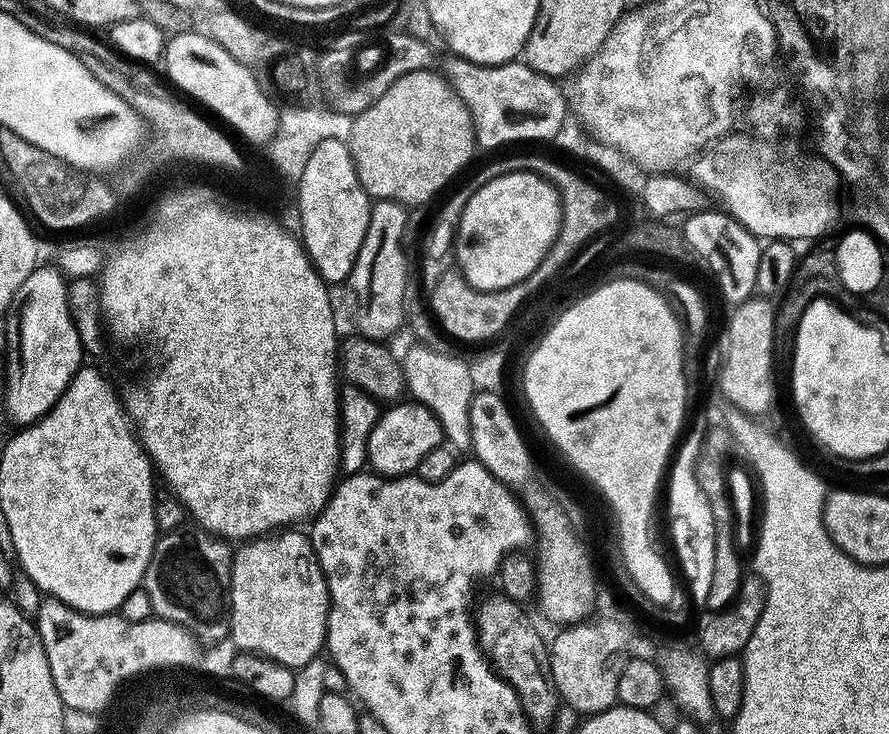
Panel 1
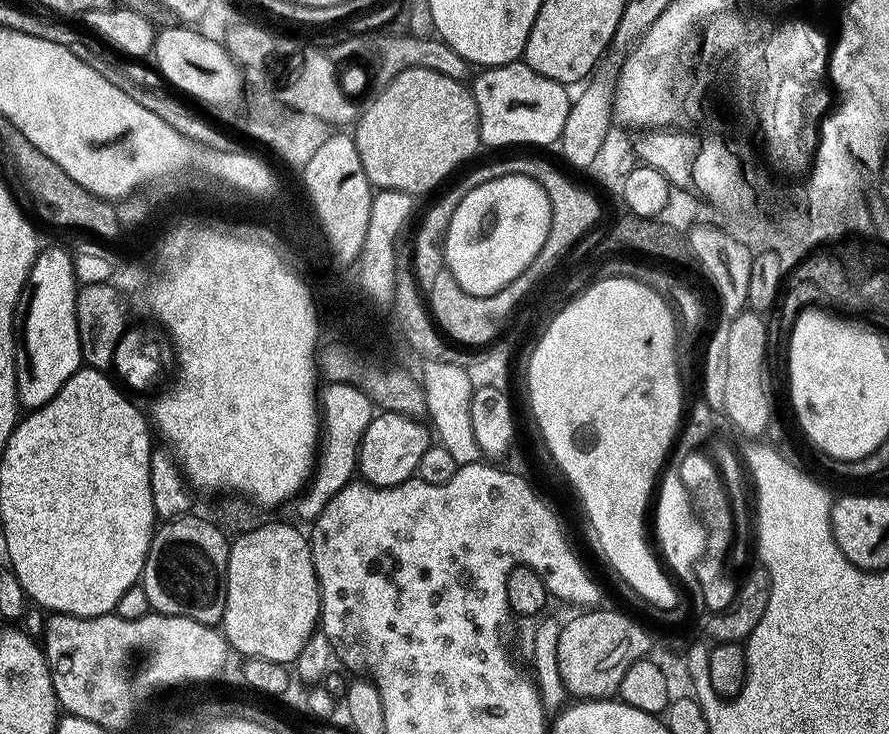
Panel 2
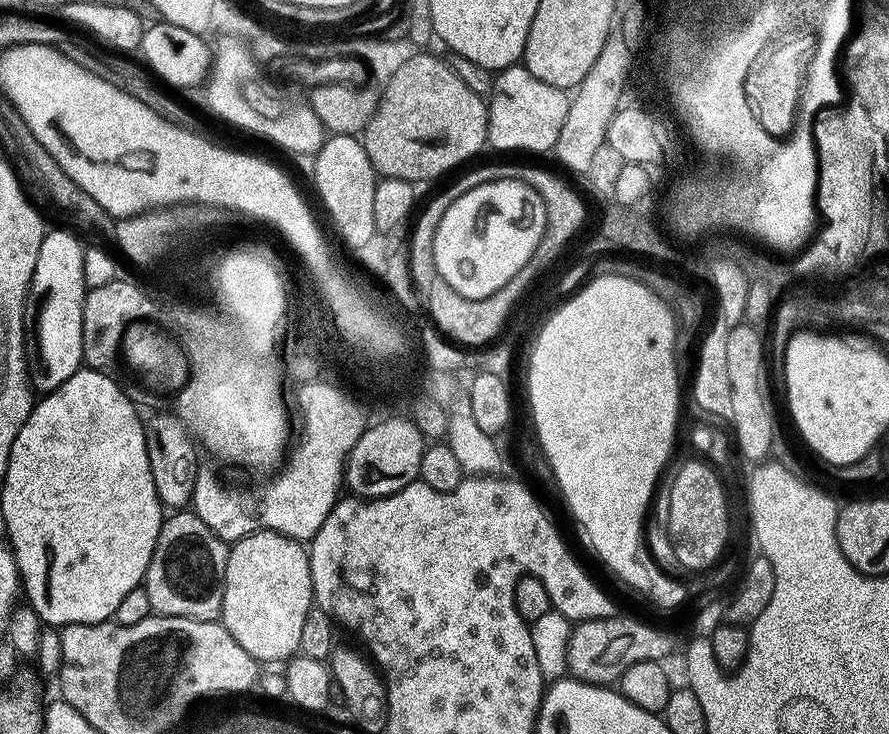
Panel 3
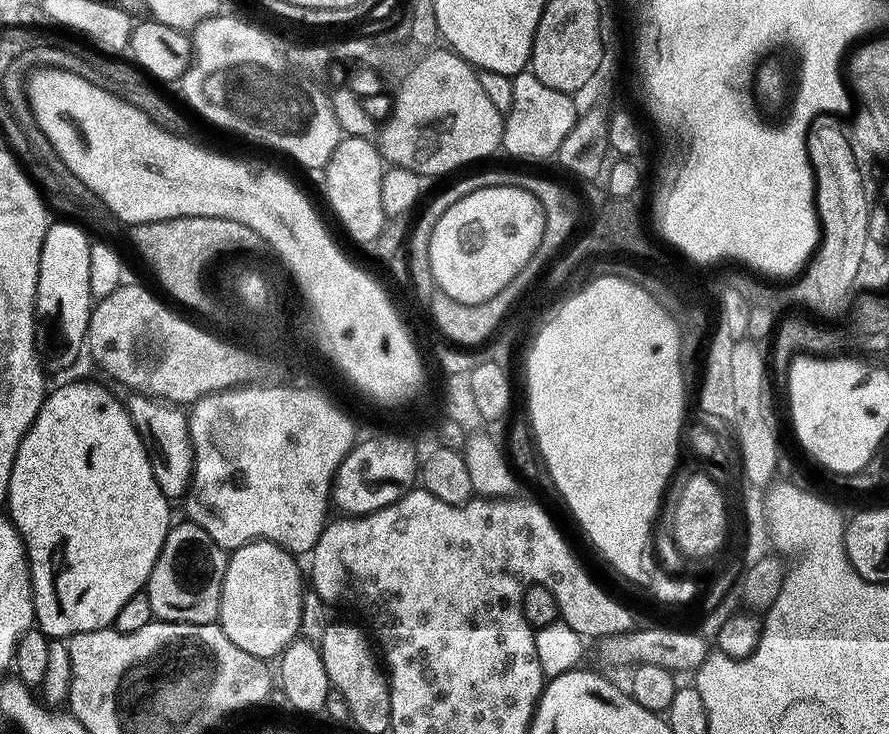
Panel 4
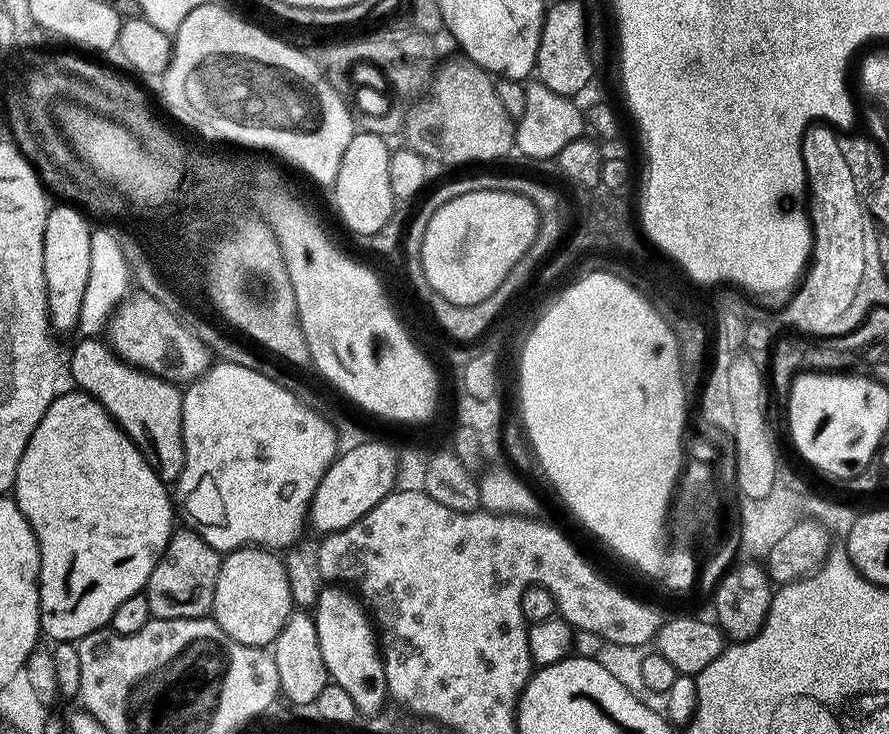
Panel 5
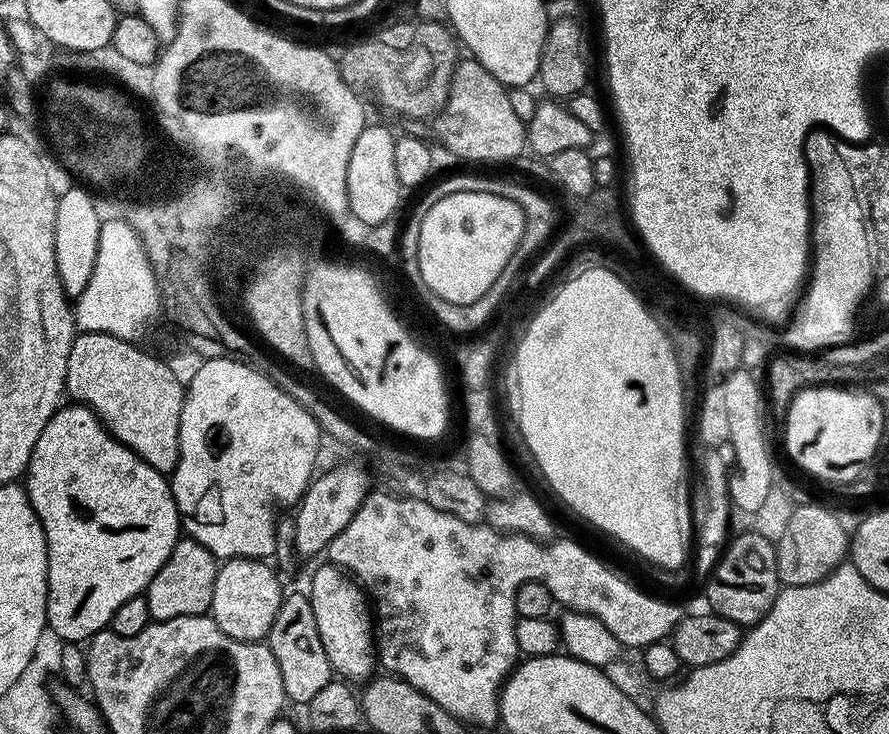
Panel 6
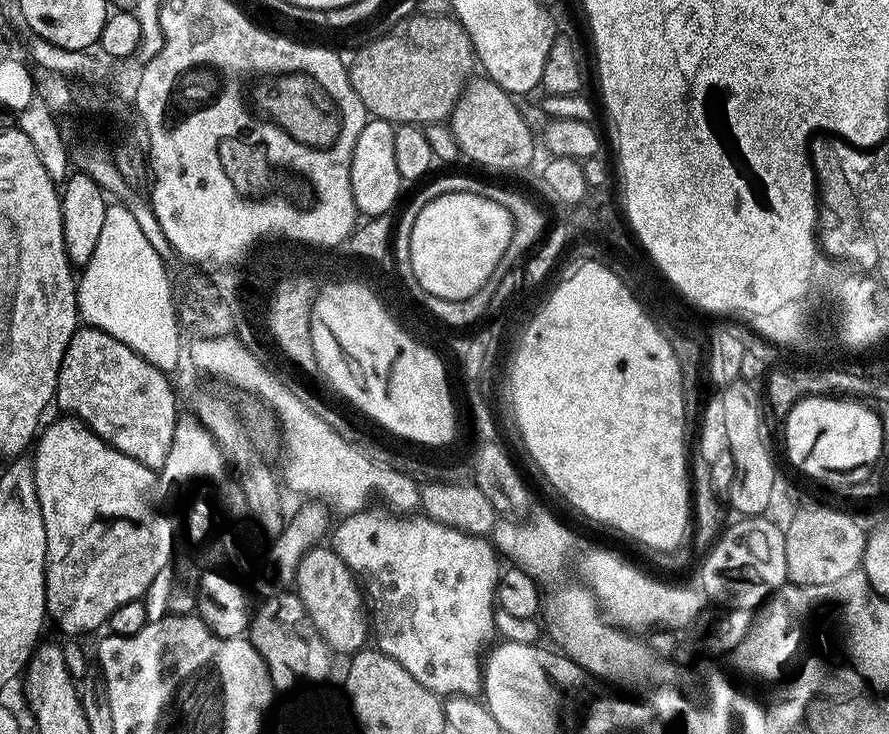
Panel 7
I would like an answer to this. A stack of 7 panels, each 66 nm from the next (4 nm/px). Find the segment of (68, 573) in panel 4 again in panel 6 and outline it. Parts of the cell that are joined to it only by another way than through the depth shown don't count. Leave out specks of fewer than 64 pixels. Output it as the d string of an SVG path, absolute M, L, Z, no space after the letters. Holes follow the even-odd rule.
M68 402L56 409L34 442L26 487L32 509L44 527L48 547L47 625L65 642L87 641L111 625L114 610L126 598L139 596L147 589L172 553L182 525L171 486L165 473L152 468L116 440L87 405Z

